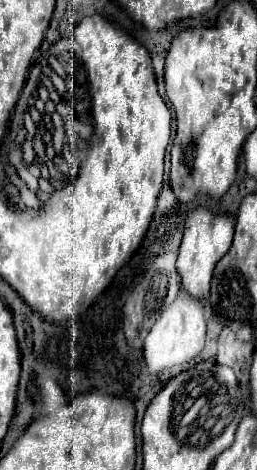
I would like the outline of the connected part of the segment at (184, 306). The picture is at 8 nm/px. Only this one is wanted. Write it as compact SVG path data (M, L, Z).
M180 291L176 301L160 315L160 319L146 337L144 359L148 371L152 375L158 375L176 365L192 361L194 357L198 357L198 353L204 347L204 335L206 335L206 319L204 319L202 303L194 303L194 299L186 299L186 295L182 295Z

